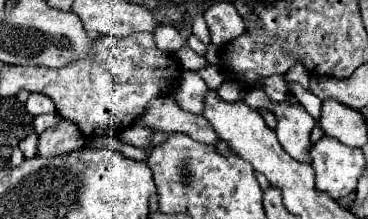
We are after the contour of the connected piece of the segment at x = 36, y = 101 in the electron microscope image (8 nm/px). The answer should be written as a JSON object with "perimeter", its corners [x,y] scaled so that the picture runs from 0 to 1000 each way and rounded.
{"perimeter":[[[87,425],[71,461],[71,498],[82,525],[114,525],[114,516],[141,516],[147,507],[147,470],[136,443],[125,434],[103,434],[103,425]]]}

